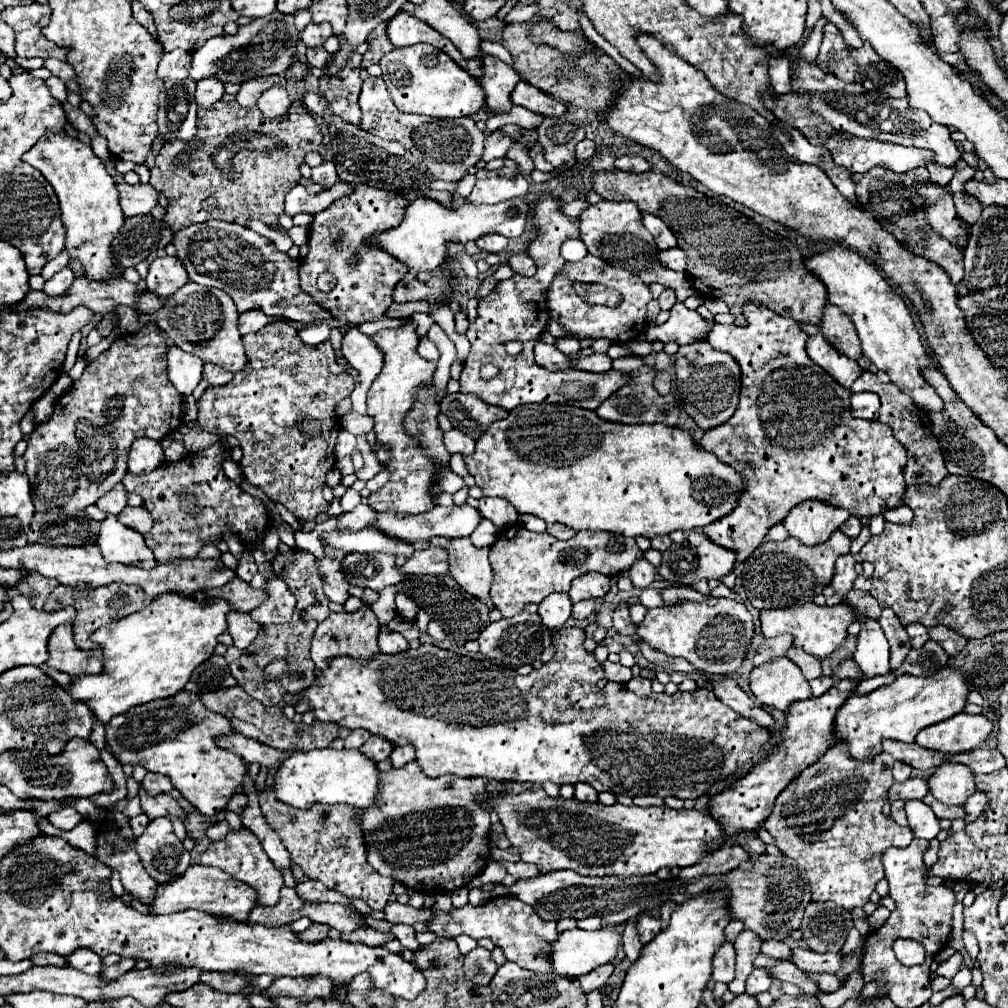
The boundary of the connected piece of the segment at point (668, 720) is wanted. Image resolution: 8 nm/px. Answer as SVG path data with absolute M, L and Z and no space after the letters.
M563 627L553 635L553 645L557 649L555 657L545 663L541 669L533 669L529 675L519 675L515 669L507 667L497 667L489 665L485 659L471 659L463 657L445 649L439 649L435 645L421 645L419 649L407 649L397 655L377 655L371 661L359 661L351 657L335 657L329 665L327 671L323 671L307 691L303 691L301 699L293 695L285 695L285 701L295 705L297 713L305 713L309 707L315 711L315 719L319 721L333 721L337 725L349 727L349 729L367 729L375 735L381 735L389 739L395 745L405 745L411 743L417 749L415 759L419 761L423 773L427 777L441 777L441 775L459 775L459 777L483 777L483 779L497 779L497 781L519 781L519 783L547 783L553 781L557 785L577 785L577 783L587 783L593 789L609 791L615 795L629 795L629 797L639 797L639 795L657 795L657 797L679 797L679 799L697 799L699 795L705 795L713 783L723 783L731 779L731 771L741 771L749 767L755 759L755 755L763 749L763 745L769 743L769 731L759 727L753 721L747 721L739 713L735 713L731 707L721 703L711 689L695 689L693 693L681 693L677 691L675 695L667 693L651 693L649 697L637 697L631 693L623 683L613 683L605 679L603 667L595 661L595 655L587 653L583 649L585 641L585 631L579 627Z

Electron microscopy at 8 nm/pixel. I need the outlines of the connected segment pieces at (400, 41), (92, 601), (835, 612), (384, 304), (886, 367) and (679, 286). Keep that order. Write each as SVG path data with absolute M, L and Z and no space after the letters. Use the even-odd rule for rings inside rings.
M397 13L387 21L387 39L393 47L409 47L415 43L431 43L433 47L449 53L449 57L463 69L467 69L475 79L481 77L481 63L479 61L465 61L461 53L447 41L441 33L435 33L429 25L423 25L423 21L411 17L409 13Z
M111 583L107 587L99 587L95 591L77 591L77 589L71 589L67 585L57 585L55 591L49 595L49 599L45 601L45 611L57 611L59 607L75 607L77 609L77 617L73 621L73 639L77 643L79 649L99 649L97 643L91 641L91 635L111 623L111 621L117 621L119 615L117 613L135 613L143 607L143 591L139 591L139 587L129 587L125 583Z
M805 603L797 607L787 607L787 609L769 609L761 611L761 631L765 637L775 637L789 633L795 637L795 647L803 649L809 655L815 655L819 659L825 659L829 653L833 653L845 639L847 639L847 627L855 621L855 613L847 603L839 605L815 605L815 603Z
M355 185L353 195L337 199L329 209L315 215L309 229L309 253L301 259L299 279L301 289L311 295L317 305L323 305L327 311L331 311L335 319L361 325L365 321L375 321L383 317L385 311L391 307L393 287L405 277L407 267L379 249L361 247L361 241L367 237L367 233L399 225L405 205L407 201L401 195L379 191L369 185ZM335 235L343 235L343 245L339 249L331 247ZM355 255L359 257L359 261L351 263ZM321 273L331 273L337 279L337 285L329 293L321 293L317 289L315 281Z
M833 247L827 253L807 257L805 265L825 283L829 303L837 305L843 313L851 317L855 331L861 339L863 355L869 357L879 371L885 371L889 379L915 401L919 409L923 409L925 413L941 413L943 401L935 393L935 389L927 385L921 373L923 367L931 367L931 357L921 343L921 335L911 319L909 307L905 305L901 295L897 295L889 287L877 267L845 247Z
M601 199L597 205L589 205L589 209L585 209L579 219L581 219L581 241L587 245L591 255L601 257L603 261L615 267L623 267L635 273L645 283L661 283L665 287L675 289L677 301L685 301L689 295L695 293L691 279L687 275L677 275L675 271L663 269L663 265L659 265L659 259L657 259L659 249L651 233L645 229L641 221L643 213L637 209L635 203L631 201L617 203L617 201Z

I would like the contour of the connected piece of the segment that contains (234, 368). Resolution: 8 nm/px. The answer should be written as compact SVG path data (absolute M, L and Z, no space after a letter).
M197 283L183 285L177 293L167 297L167 305L153 315L159 327L175 341L175 345L191 355L203 359L203 363L219 365L225 371L237 373L245 369L247 355L241 345L241 335L237 329L239 313L231 301L231 297L215 287L203 287Z

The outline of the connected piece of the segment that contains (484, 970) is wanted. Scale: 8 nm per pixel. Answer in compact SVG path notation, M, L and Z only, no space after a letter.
M475 947L465 955L463 969L469 981L475 981L477 985L487 985L497 971L497 963L491 959L491 953L485 947Z

